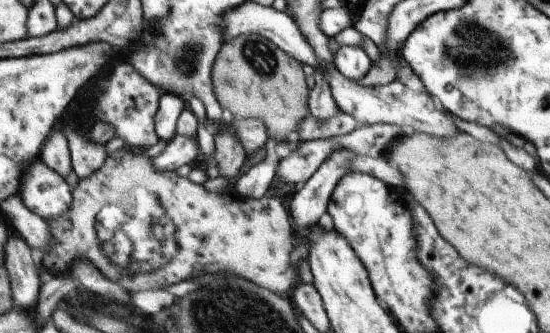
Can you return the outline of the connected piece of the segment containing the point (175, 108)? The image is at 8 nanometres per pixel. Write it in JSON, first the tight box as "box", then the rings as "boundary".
{"box":[155,93,188,142],"boundary":[[[163,93],[155,125],[158,135],[165,142],[170,142],[177,134],[177,123],[186,107],[188,106],[180,95]]]}

